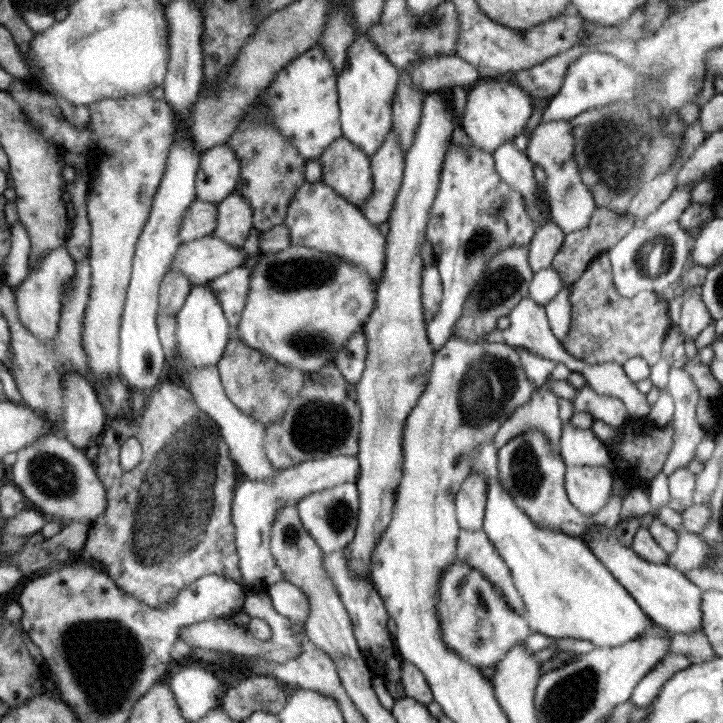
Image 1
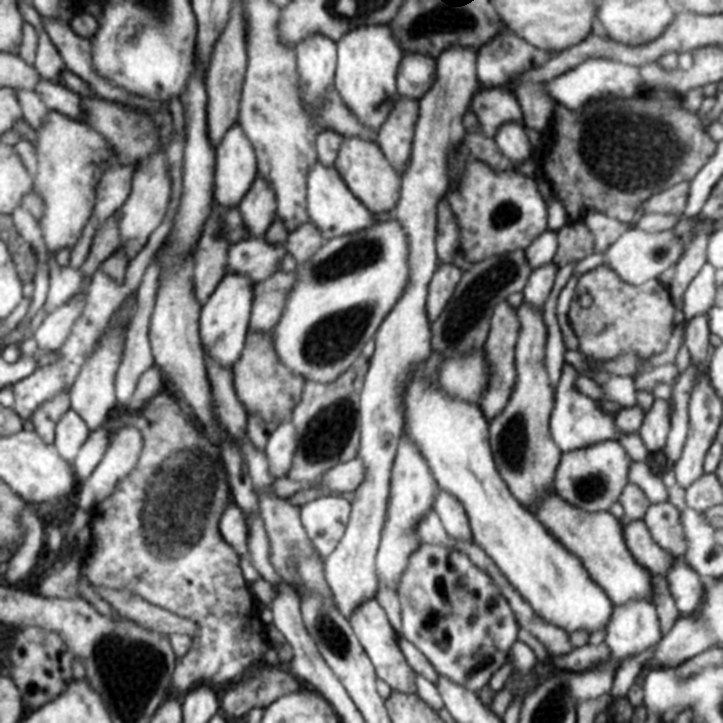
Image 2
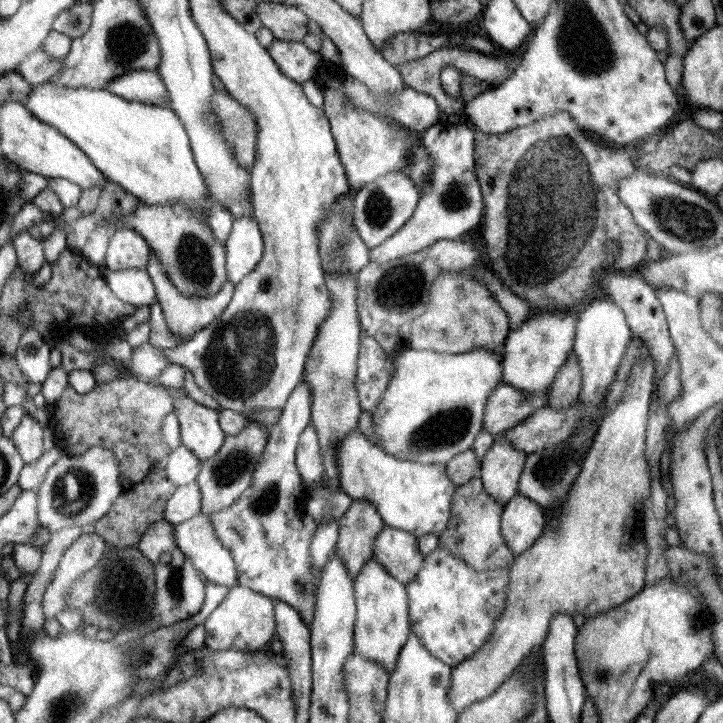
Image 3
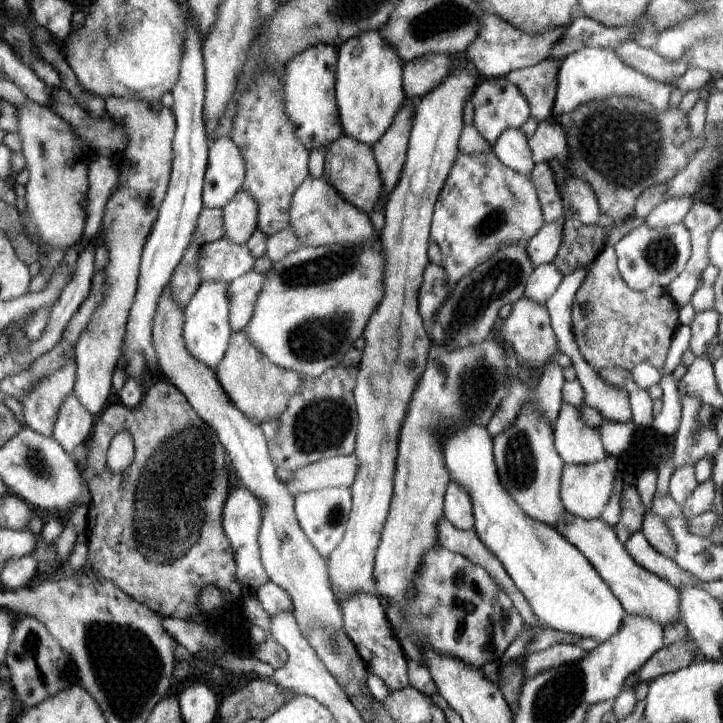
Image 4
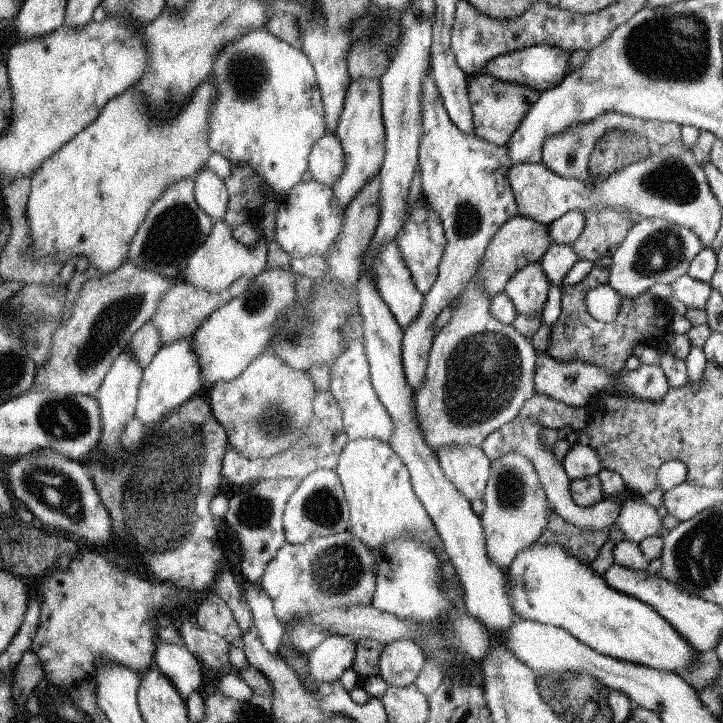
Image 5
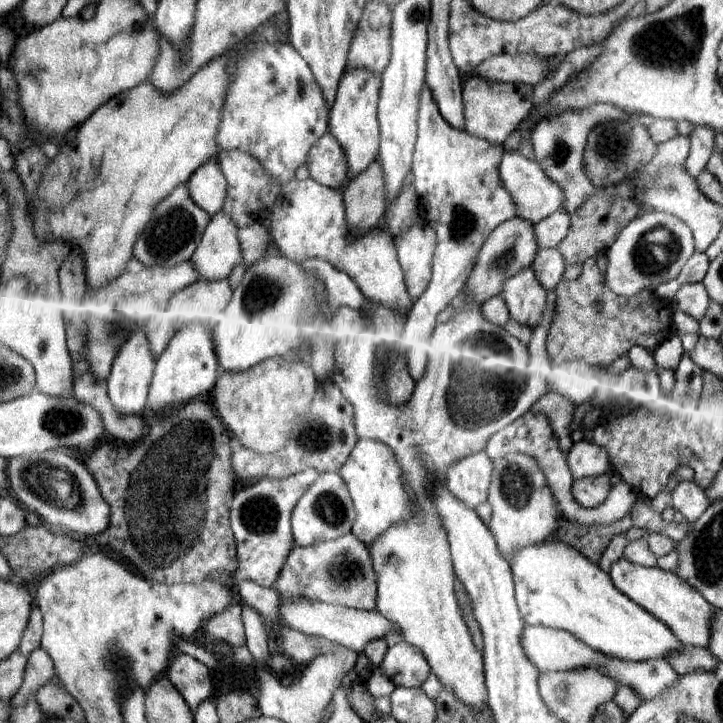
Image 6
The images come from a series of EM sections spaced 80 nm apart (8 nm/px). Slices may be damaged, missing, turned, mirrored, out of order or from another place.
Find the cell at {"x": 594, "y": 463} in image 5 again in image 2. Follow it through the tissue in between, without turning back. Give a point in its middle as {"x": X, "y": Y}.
{"x": 579, "y": 422}

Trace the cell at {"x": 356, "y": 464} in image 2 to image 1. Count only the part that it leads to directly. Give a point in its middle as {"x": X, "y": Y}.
{"x": 256, "y": 506}

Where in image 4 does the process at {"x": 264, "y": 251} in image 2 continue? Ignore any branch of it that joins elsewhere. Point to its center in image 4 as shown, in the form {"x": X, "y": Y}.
{"x": 222, "y": 261}

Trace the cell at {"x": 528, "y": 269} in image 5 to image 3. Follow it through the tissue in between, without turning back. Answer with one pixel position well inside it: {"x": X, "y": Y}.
{"x": 201, "y": 432}

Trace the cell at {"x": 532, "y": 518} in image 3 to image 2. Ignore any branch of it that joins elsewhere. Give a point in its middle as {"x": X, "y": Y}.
{"x": 235, "y": 165}

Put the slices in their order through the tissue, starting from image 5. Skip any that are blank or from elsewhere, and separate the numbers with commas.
5, 6, 3, 1, 4, 2

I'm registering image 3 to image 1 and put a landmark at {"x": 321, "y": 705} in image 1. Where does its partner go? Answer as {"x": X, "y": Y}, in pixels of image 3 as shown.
{"x": 385, "y": 14}

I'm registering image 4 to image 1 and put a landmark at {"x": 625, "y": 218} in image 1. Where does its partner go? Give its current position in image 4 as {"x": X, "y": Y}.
{"x": 630, "y": 212}

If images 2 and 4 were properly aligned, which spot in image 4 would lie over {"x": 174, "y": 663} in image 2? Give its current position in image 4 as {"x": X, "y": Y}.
{"x": 173, "y": 668}

